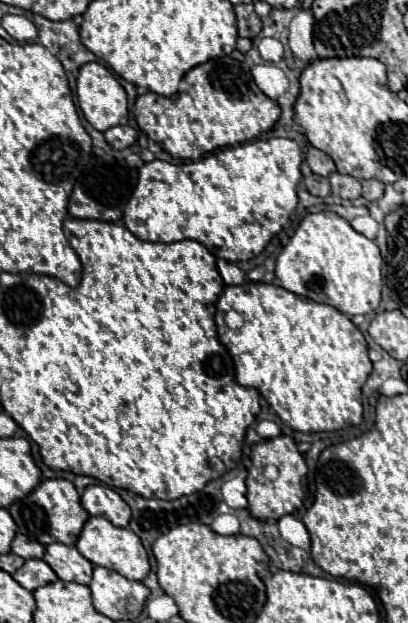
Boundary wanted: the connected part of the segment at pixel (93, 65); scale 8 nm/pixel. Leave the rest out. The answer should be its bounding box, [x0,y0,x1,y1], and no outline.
[77,62,127,132]

